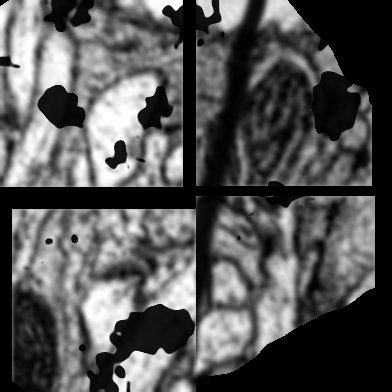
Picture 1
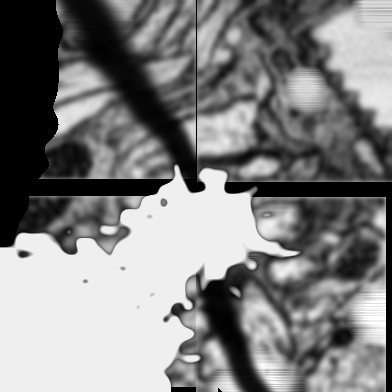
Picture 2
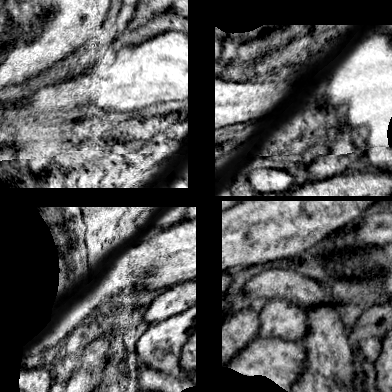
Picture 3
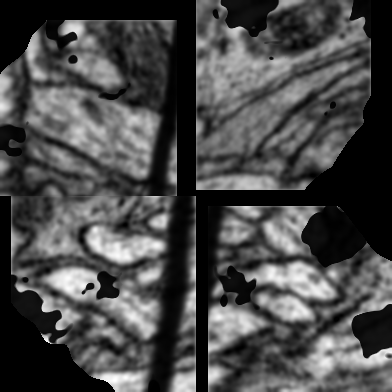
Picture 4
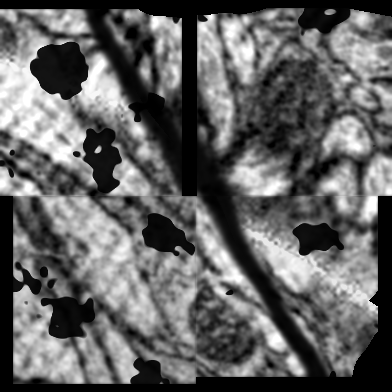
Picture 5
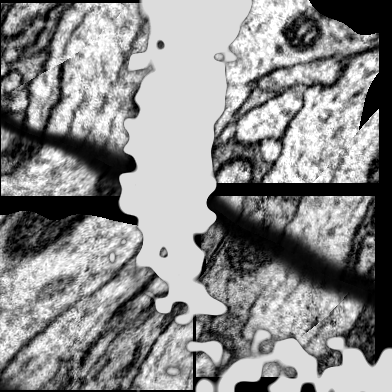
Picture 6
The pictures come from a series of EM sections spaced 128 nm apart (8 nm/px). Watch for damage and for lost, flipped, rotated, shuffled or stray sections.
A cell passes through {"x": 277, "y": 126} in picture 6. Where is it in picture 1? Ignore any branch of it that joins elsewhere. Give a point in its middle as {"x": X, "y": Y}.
{"x": 117, "y": 128}

